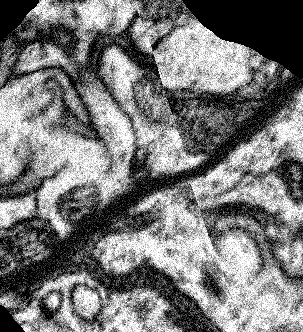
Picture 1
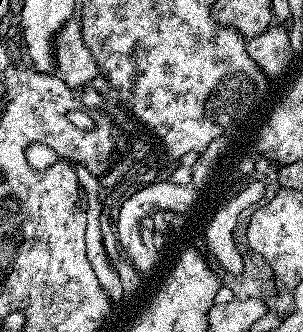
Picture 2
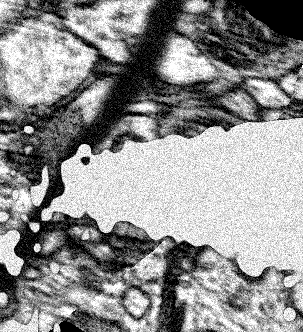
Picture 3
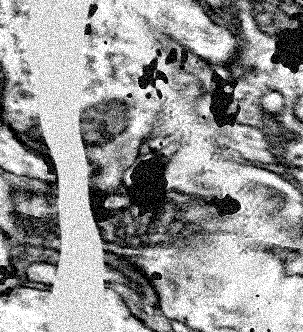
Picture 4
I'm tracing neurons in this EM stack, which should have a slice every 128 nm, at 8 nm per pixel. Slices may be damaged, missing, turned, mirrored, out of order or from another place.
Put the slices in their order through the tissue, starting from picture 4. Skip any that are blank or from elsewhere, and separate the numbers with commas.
4, 2, 3, 1

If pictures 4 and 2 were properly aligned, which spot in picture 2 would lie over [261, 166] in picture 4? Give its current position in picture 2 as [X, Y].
[119, 202]

